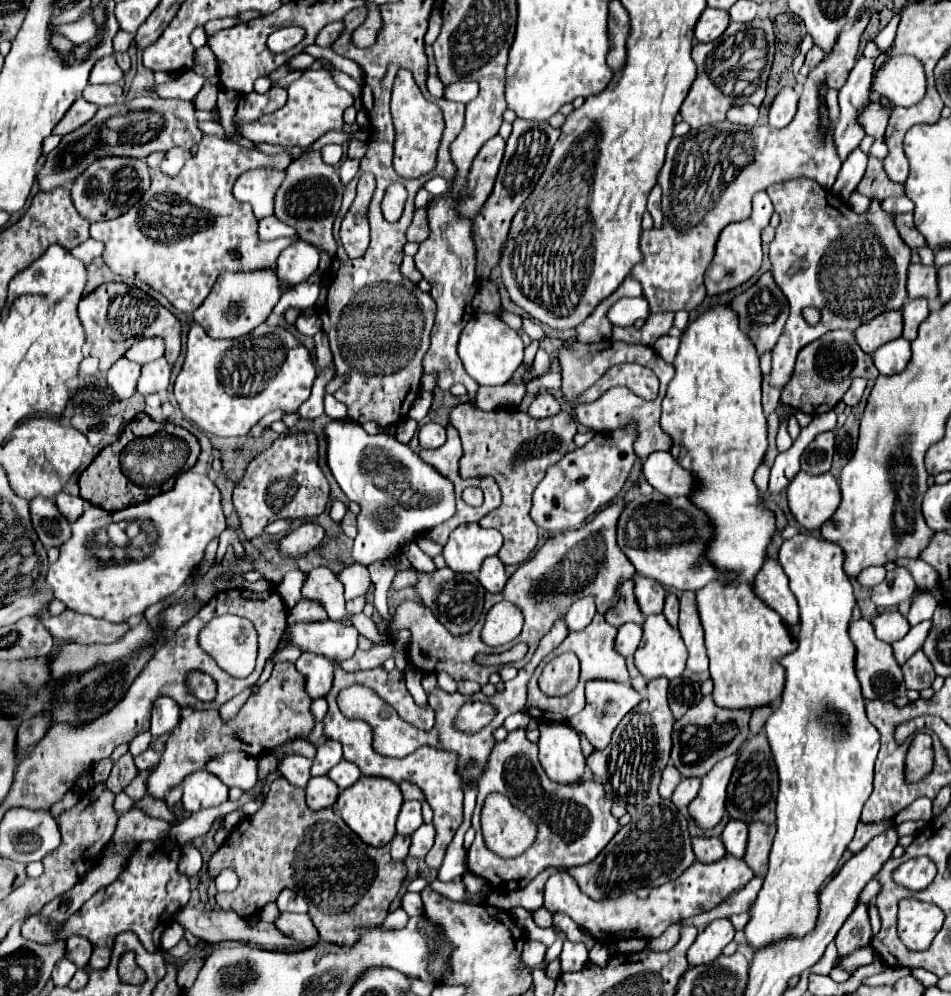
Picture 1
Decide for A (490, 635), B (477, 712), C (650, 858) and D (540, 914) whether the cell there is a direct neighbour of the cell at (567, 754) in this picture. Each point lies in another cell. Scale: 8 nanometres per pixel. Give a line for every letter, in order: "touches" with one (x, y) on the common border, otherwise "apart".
A: apart
B: apart
C: touches (589, 769)
D: apart

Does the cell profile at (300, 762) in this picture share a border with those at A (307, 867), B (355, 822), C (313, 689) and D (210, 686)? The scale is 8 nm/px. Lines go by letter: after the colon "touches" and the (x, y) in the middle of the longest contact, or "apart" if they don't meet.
A: touches (289, 782)
B: apart
C: apart
D: apart

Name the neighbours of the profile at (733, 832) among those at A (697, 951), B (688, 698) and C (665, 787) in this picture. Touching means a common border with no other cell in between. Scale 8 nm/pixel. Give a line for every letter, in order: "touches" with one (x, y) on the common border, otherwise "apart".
A: apart
B: apart
C: apart

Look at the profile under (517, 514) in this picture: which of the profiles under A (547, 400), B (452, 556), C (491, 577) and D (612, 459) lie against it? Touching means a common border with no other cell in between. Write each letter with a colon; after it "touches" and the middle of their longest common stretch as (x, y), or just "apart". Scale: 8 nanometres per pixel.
A: touches (543, 418)
B: touches (498, 532)
C: touches (501, 560)
D: touches (536, 487)

